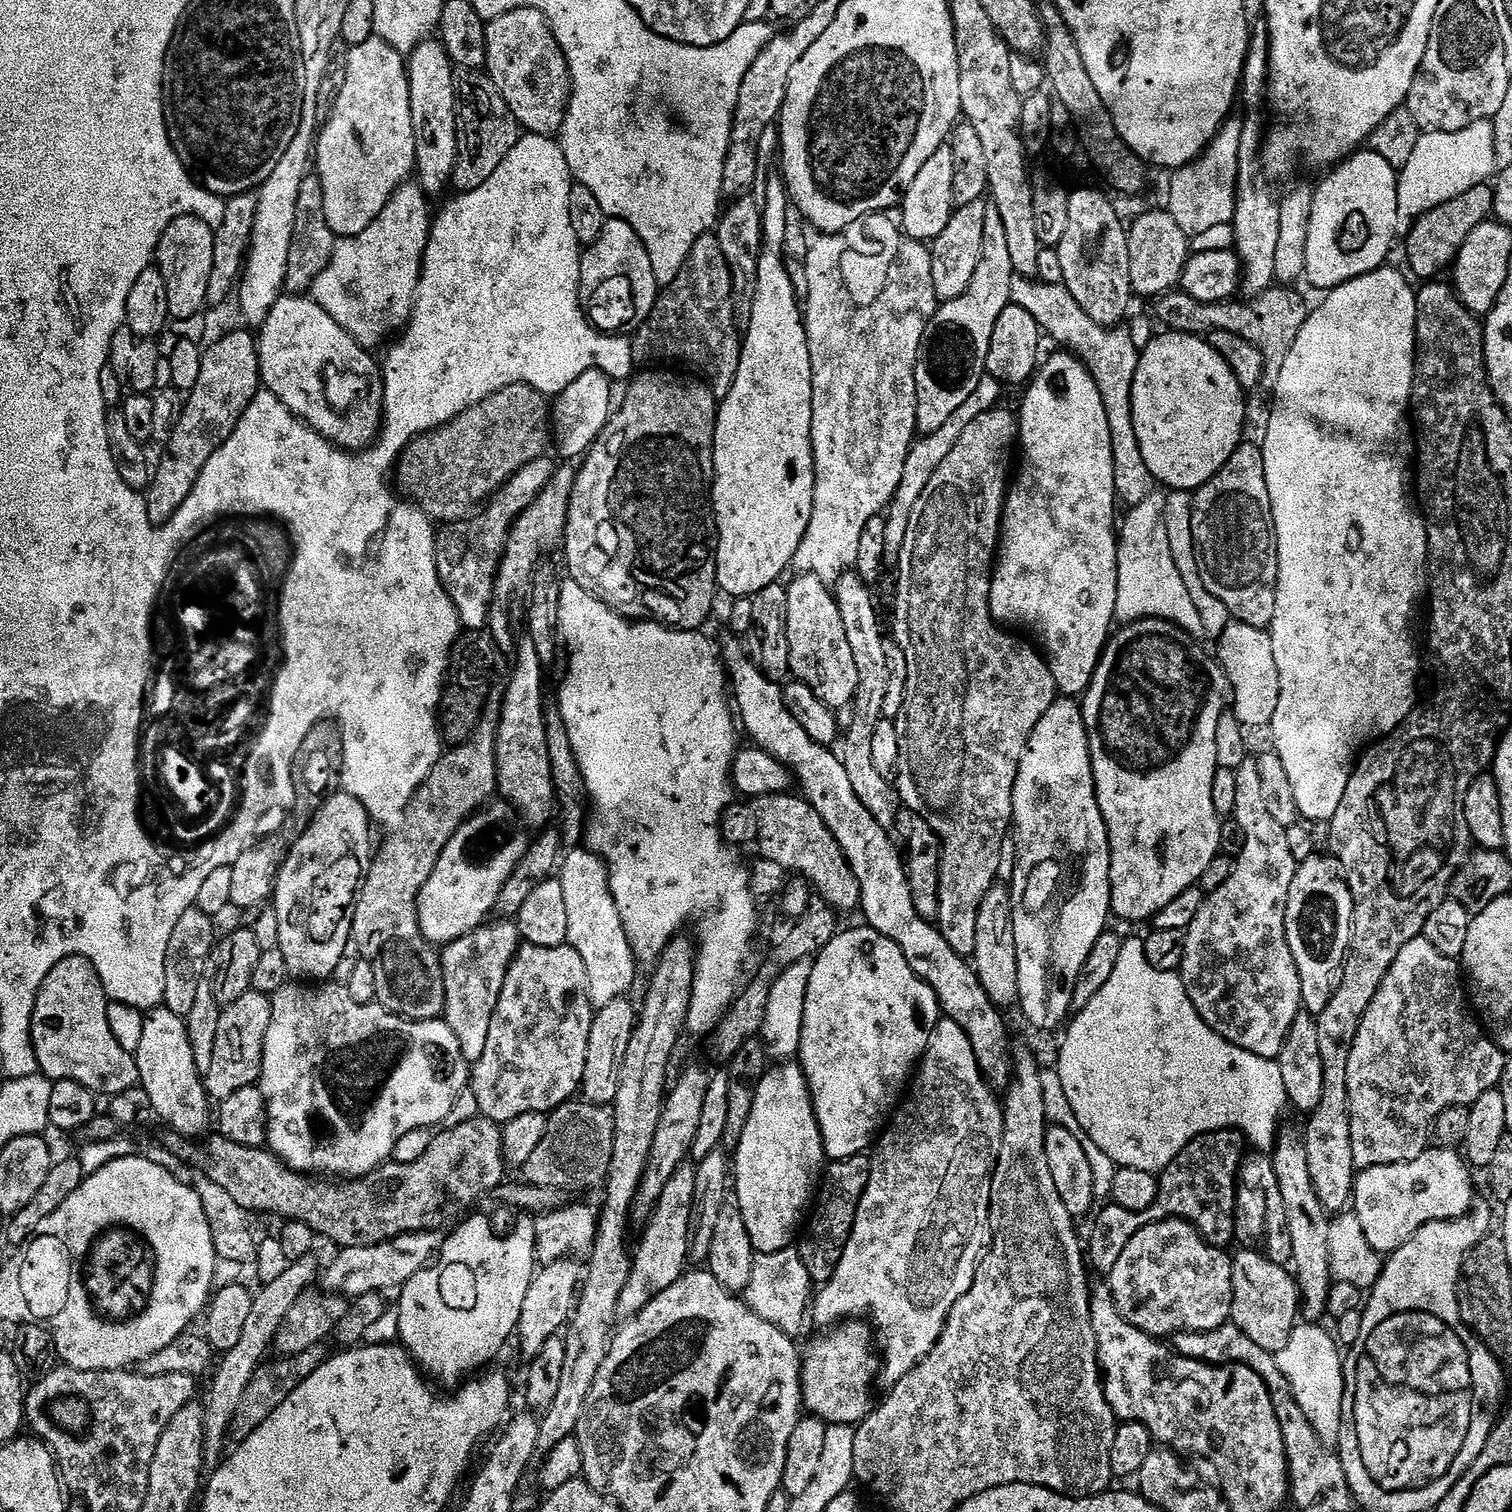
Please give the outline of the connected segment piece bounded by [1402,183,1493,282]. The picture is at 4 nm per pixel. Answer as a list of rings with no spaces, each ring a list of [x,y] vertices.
[[[1482,183],[1466,190],[1466,194],[1458,194],[1458,198],[1451,198],[1450,202],[1444,202],[1436,209],[1418,217],[1402,240],[1404,242],[1404,256],[1408,259],[1409,269],[1407,268],[1407,271],[1413,277],[1416,275],[1417,281],[1420,282],[1428,282],[1439,277],[1436,275],[1455,261],[1456,255],[1466,242],[1466,238],[1470,238],[1470,230],[1474,230],[1493,215],[1492,202],[1491,187],[1487,183]]]

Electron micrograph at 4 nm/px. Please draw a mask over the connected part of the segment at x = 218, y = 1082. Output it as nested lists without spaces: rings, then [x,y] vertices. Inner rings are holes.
[[[250,990],[233,1004],[227,1005],[218,1018],[218,1038],[214,1038],[214,1058],[203,1073],[204,1088],[213,1101],[230,1098],[243,1088],[253,1087],[260,1079],[266,1026],[270,1026],[272,1001],[263,992]]]

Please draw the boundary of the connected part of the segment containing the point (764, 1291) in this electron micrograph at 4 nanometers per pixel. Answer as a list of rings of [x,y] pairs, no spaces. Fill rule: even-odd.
[[[799,1247],[783,1248],[774,1254],[759,1254],[753,1259],[750,1282],[746,1289],[746,1303],[754,1310],[754,1314],[758,1314],[758,1318],[770,1322],[770,1326],[778,1326],[778,1330],[790,1337],[799,1337],[799,1332],[804,1328],[804,1320],[806,1324],[806,1315],[809,1313],[813,1296],[814,1285],[800,1257]]]

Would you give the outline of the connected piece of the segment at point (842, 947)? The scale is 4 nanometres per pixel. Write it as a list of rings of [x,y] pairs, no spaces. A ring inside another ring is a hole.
[[[861,926],[861,928],[852,928],[849,932],[844,932],[844,930],[837,931],[836,937],[821,952],[816,953],[808,970],[804,1017],[800,1027],[798,1063],[803,1068],[804,1077],[808,1080],[808,1085],[812,1091],[812,1105],[816,1111],[816,1121],[822,1134],[824,1154],[829,1161],[849,1160],[851,1156],[867,1153],[873,1147],[882,1125],[891,1117],[898,1101],[901,1099],[902,1093],[905,1091],[906,1085],[909,1083],[910,1077],[913,1075],[914,1069],[924,1056],[924,1051],[930,1042],[930,1034],[934,1030],[934,1026],[941,1019],[940,1004],[936,1000],[934,990],[930,990],[927,982],[917,978],[914,970],[910,970],[910,962],[906,962],[902,950],[898,950],[896,943],[890,938],[878,934],[873,928]]]

